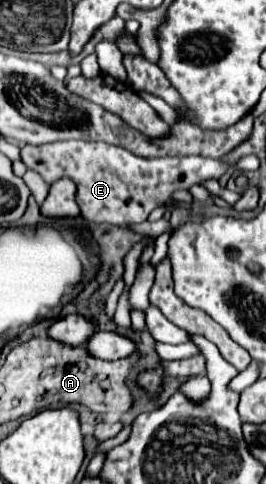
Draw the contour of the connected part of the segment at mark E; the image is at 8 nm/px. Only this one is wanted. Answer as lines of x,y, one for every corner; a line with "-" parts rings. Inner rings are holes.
65,140
43,146
23,146
21,160
29,170
41,174
47,184
59,178
71,178
77,186
77,204
81,218
87,222
105,220
111,224
131,224
145,222
151,210
169,202
175,190
191,188
207,178
221,178
227,172
227,164
213,158
185,156
185,158
141,158
123,150
121,146
111,146
105,142
85,142
85,140

